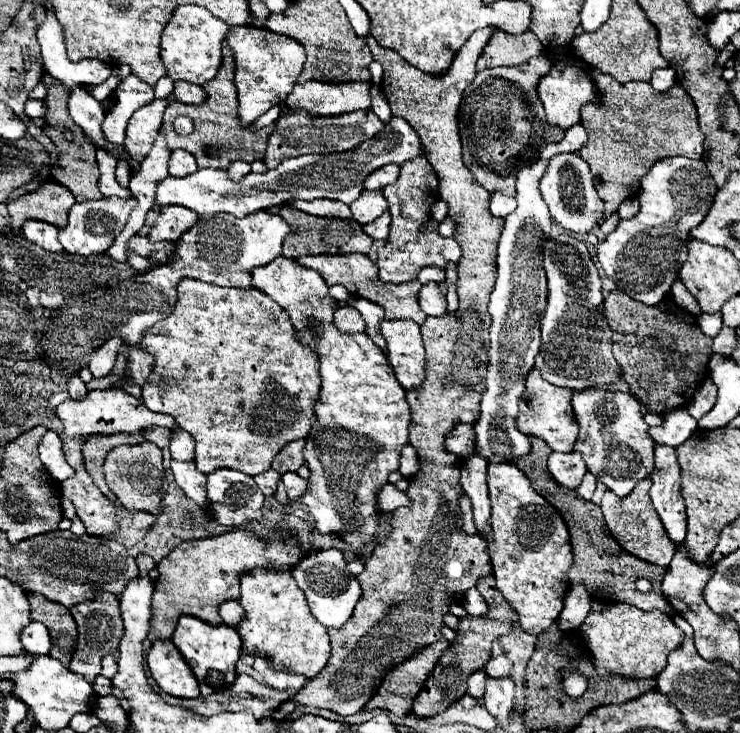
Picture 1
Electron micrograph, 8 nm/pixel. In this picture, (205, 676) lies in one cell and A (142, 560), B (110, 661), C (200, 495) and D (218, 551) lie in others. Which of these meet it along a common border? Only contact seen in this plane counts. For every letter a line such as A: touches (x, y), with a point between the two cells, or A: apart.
A: apart
B: apart
C: apart
D: touches (194, 617)

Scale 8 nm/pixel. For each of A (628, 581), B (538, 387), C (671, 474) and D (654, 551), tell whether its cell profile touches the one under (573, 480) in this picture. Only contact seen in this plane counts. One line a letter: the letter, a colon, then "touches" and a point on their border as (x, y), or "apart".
A: touches (554, 477)
B: touches (561, 451)
C: apart
D: apart

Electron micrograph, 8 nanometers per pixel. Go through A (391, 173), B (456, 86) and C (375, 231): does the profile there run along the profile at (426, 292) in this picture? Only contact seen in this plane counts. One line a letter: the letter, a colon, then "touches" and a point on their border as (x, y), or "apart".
A: apart
B: touches (437, 316)
C: apart

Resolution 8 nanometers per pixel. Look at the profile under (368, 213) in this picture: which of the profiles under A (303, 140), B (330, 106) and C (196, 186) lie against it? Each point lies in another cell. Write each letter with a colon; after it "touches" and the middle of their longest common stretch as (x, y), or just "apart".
A: apart
B: apart
C: touches (358, 196)

